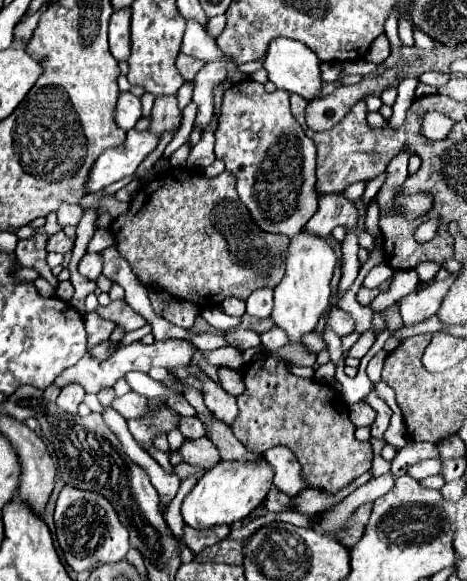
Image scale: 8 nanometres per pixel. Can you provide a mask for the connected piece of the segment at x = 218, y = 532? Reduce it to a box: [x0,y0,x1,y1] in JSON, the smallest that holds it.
[184,525,230,555]

